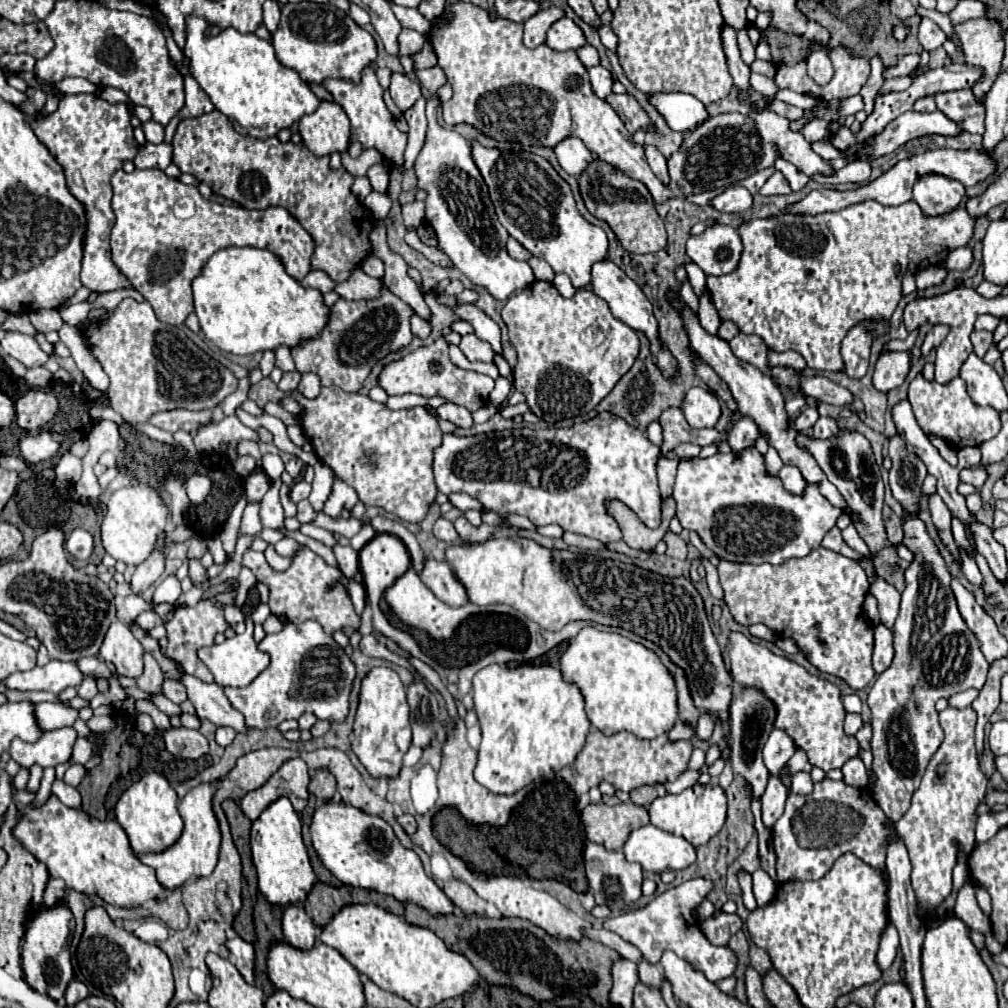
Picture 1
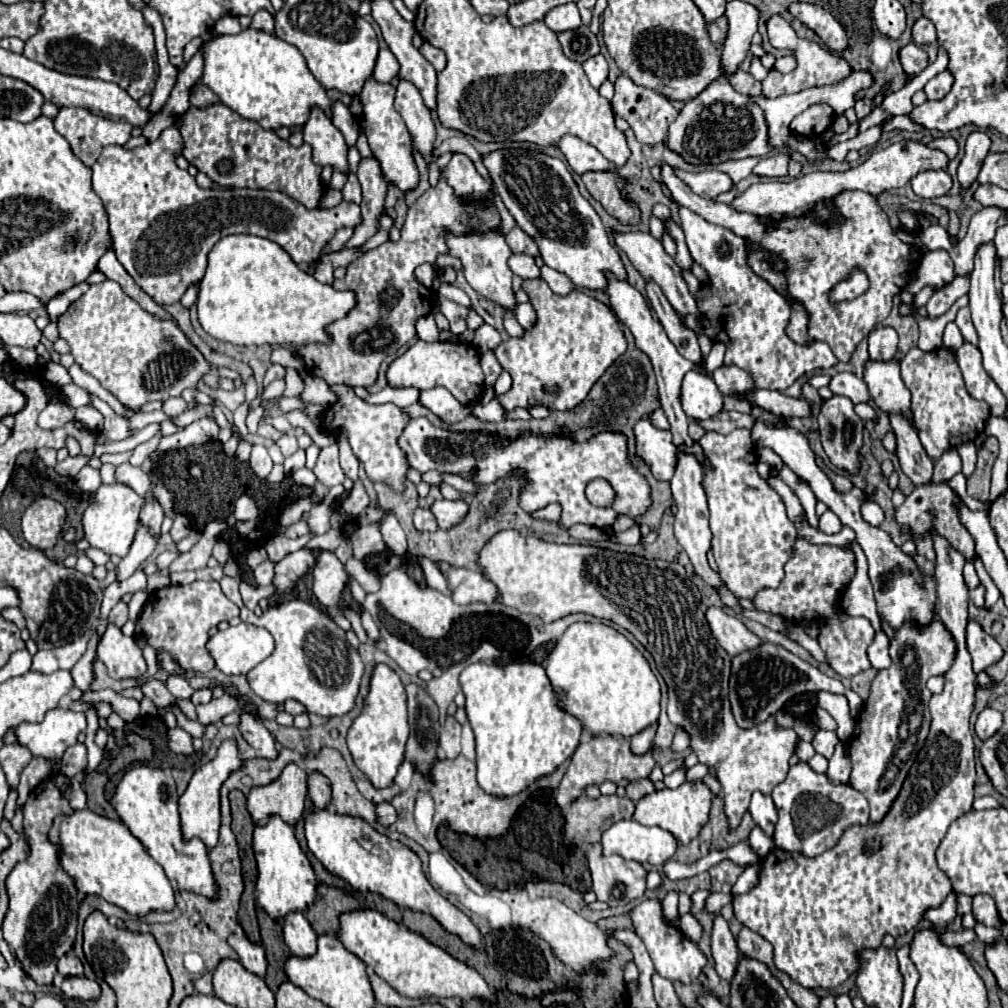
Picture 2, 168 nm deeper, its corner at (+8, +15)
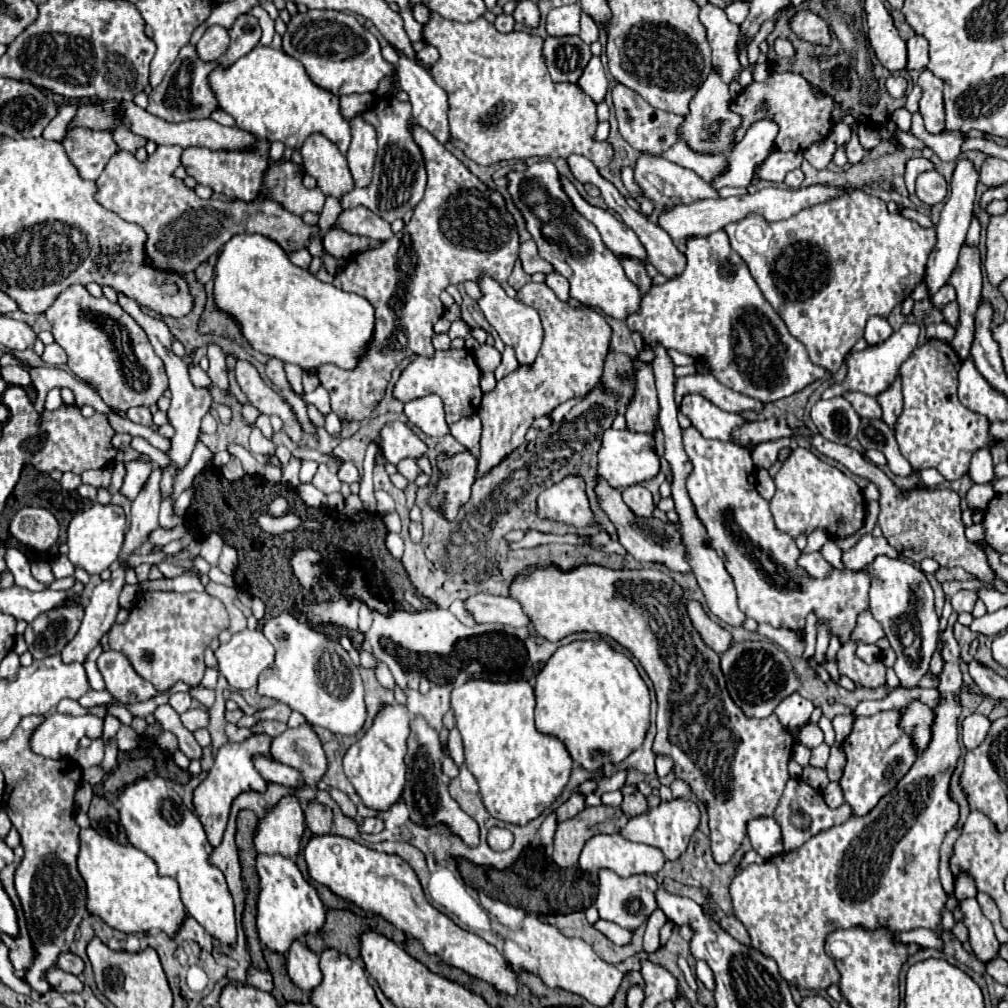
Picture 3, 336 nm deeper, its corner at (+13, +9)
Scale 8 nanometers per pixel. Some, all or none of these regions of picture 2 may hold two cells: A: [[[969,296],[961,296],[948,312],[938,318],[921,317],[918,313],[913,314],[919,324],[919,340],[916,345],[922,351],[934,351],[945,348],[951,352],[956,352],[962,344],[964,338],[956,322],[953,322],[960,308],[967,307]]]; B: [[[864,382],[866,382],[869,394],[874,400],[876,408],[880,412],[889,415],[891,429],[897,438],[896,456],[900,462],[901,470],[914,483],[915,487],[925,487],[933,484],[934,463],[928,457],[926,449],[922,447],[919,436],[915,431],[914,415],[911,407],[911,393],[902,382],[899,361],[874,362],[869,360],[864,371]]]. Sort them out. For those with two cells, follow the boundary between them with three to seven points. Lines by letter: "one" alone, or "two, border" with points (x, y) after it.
A: two, border (952, 321), (944, 327), (941, 335), (941, 347)
B: two, border (889, 415), (901, 415), (914, 427)

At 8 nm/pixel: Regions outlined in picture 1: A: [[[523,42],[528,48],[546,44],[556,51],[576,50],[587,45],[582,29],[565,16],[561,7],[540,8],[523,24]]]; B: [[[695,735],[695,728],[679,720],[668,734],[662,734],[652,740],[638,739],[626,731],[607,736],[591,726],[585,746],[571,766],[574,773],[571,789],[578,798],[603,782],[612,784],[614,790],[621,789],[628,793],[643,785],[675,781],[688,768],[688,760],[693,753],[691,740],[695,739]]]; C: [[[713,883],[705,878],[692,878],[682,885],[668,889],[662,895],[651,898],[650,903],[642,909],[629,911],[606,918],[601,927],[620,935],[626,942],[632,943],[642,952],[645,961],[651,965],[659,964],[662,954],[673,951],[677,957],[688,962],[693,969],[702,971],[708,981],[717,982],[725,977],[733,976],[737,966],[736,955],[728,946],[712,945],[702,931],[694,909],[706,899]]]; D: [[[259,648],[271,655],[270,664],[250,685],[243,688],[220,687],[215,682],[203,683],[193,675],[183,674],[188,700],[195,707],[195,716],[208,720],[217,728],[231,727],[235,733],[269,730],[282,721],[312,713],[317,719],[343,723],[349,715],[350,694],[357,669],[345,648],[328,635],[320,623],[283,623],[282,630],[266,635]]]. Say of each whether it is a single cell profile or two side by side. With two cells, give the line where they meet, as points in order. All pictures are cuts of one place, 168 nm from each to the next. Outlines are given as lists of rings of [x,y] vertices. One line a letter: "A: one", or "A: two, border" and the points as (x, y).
A: two, border (565, 16), (562, 16), (547, 30), (545, 43)
B: two, border (667, 734), (671, 741), (690, 740)
C: one
D: two, border (224, 688), (223, 693), (225, 697), (242, 715), (249, 729)

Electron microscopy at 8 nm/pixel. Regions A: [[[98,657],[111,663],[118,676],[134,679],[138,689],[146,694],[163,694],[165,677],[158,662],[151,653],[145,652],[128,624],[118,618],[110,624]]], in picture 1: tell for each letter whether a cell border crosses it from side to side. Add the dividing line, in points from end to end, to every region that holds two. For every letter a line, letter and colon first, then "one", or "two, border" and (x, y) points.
A: two, border (145, 652), (142, 655), (141, 674), (134, 679)

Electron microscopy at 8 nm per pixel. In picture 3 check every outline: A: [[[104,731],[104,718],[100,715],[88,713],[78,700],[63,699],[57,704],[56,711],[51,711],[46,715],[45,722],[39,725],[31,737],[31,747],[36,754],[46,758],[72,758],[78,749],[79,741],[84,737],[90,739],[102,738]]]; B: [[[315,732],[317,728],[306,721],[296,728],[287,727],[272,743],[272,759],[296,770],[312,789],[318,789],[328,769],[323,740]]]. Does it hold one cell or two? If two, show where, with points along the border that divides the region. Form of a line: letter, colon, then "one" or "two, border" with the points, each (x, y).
A: two, border (56, 711), (69, 715), (87, 713)
B: one

